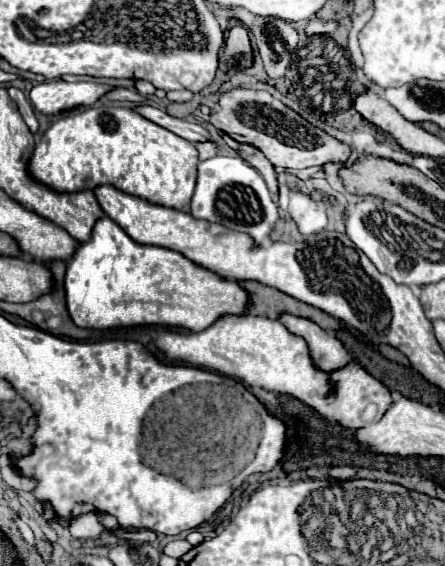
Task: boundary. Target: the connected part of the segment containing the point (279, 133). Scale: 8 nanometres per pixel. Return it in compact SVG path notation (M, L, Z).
M230 90L224 92L218 100L220 110L210 114L210 124L228 134L232 140L240 144L256 146L276 170L304 170L304 168L320 168L328 162L346 166L346 162L354 162L354 150L350 144L336 140L324 130L312 126L298 112L260 90Z

